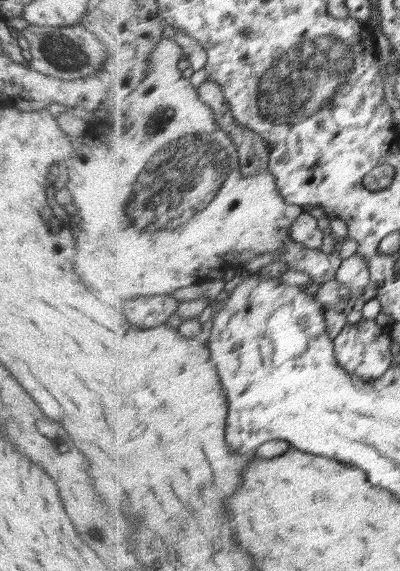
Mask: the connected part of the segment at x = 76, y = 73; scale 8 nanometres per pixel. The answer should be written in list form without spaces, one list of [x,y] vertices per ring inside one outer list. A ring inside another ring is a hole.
[[[81,24],[72,27],[49,27],[28,25],[20,31],[20,37],[29,43],[29,51],[32,60],[28,66],[44,75],[50,75],[61,80],[73,80],[79,77],[93,75],[100,71],[102,63],[105,62],[106,52],[102,43],[98,42],[94,33],[82,27]]]

